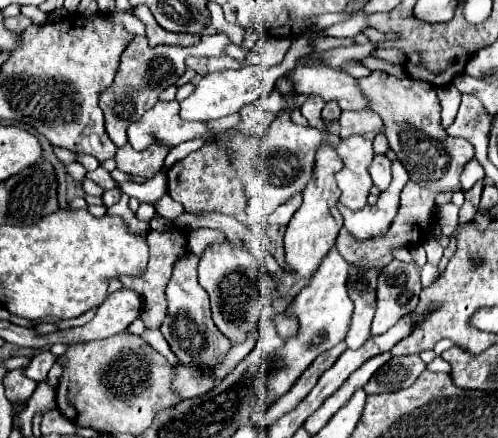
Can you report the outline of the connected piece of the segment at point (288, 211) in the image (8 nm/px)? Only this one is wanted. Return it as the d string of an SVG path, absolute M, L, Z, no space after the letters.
M296 194L296 196L288 198L284 204L280 204L280 208L276 208L276 212L272 212L272 214L268 216L268 224L270 224L270 220L272 220L274 224L286 226L286 224L290 222L290 218L294 216L294 212L300 208L300 204L302 204L302 194Z

